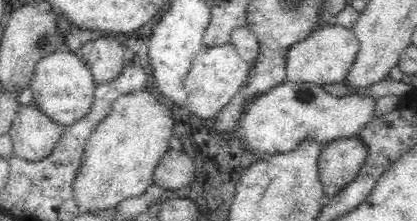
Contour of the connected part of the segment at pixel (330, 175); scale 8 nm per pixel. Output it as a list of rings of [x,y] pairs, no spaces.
[[[357,135],[337,138],[321,149],[317,165],[327,196],[335,195],[359,175],[367,153],[367,144]]]

